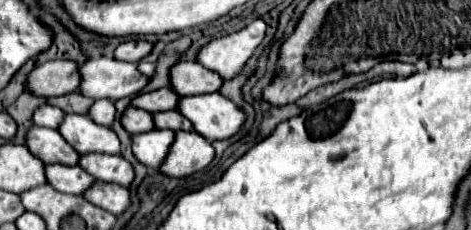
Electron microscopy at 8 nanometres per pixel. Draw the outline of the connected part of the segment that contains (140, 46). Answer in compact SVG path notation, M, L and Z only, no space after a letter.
M125 40L117 46L115 58L117 60L127 60L127 62L139 62L153 50L153 44L147 40Z

